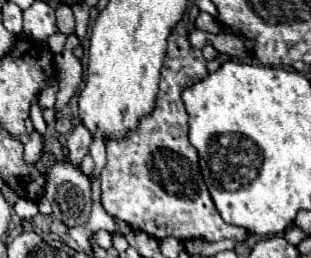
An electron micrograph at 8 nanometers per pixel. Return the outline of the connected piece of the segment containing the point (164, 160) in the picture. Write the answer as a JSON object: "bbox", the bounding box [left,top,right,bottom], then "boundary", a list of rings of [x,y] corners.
{"bbox":[99,32,247,242],"boundary":[[[173,32],[169,36],[167,56],[165,56],[165,62],[161,68],[159,94],[157,94],[157,104],[155,104],[153,114],[145,116],[139,122],[139,128],[135,132],[127,134],[121,142],[107,142],[107,166],[99,174],[101,190],[103,190],[101,204],[111,216],[121,218],[131,228],[147,232],[149,236],[159,238],[159,240],[163,240],[167,236],[175,236],[177,240],[199,238],[199,240],[207,240],[207,242],[217,242],[223,238],[233,238],[237,242],[243,242],[247,238],[247,230],[239,228],[239,226],[231,226],[231,224],[223,222],[223,218],[219,216],[219,212],[207,192],[207,186],[201,178],[199,156],[187,138],[187,118],[189,116],[183,108],[181,92],[187,84],[191,84],[191,80],[199,80],[199,76],[207,74],[205,64],[207,62],[203,58],[201,50],[191,46],[187,36],[181,36],[177,32]]]}

